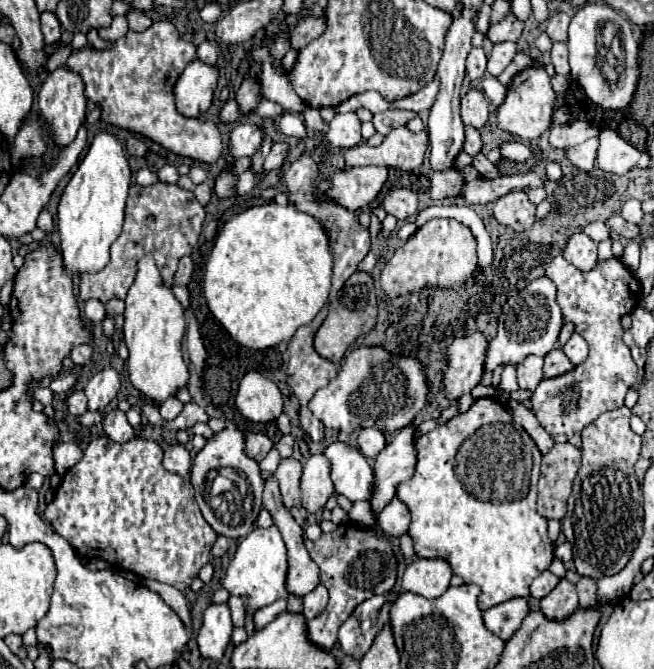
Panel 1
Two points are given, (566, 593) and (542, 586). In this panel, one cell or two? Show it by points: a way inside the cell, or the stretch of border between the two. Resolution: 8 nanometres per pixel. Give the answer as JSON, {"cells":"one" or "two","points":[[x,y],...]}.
{"cells":"two","points":[[540,600],[549,595],[559,584],[560,580]]}

